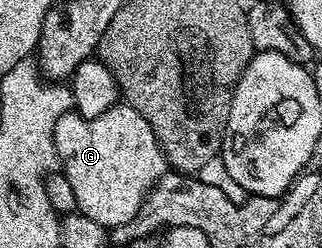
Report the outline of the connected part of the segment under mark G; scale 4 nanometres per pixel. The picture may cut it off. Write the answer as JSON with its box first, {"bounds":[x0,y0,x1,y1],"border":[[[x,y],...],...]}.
{"bounds":[54,105,167,229],"border":[[[128,105],[112,107],[107,109],[107,113],[90,119],[78,115],[76,110],[72,109],[58,119],[54,141],[60,170],[67,177],[67,181],[71,181],[71,189],[75,192],[77,211],[91,217],[91,221],[99,221],[99,225],[106,229],[131,221],[145,204],[149,190],[167,174],[165,154],[151,125],[147,125],[141,114]]]}

